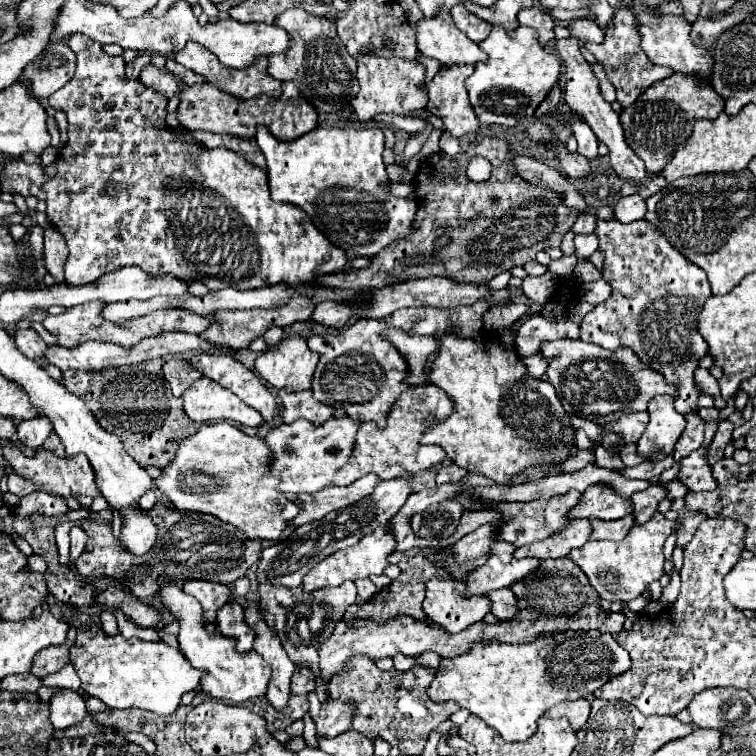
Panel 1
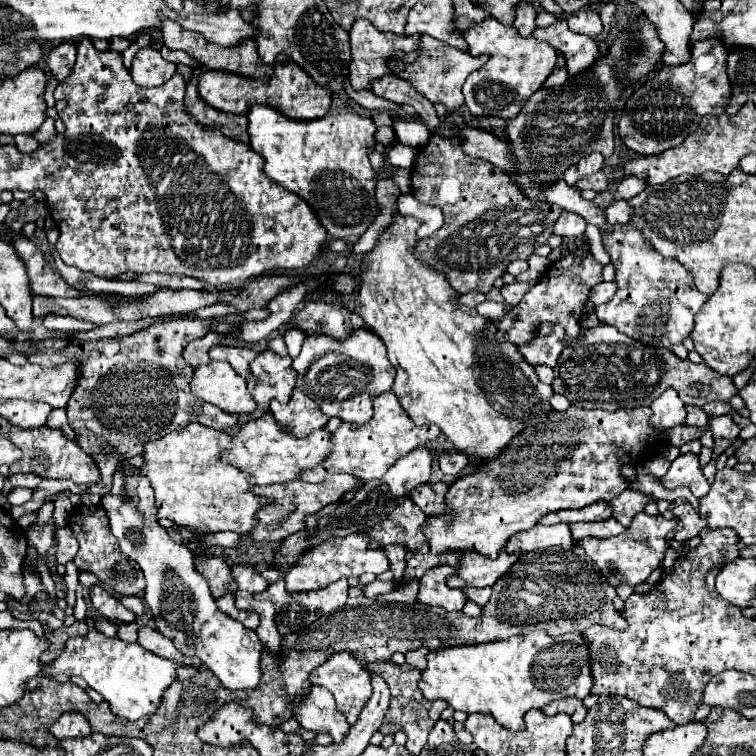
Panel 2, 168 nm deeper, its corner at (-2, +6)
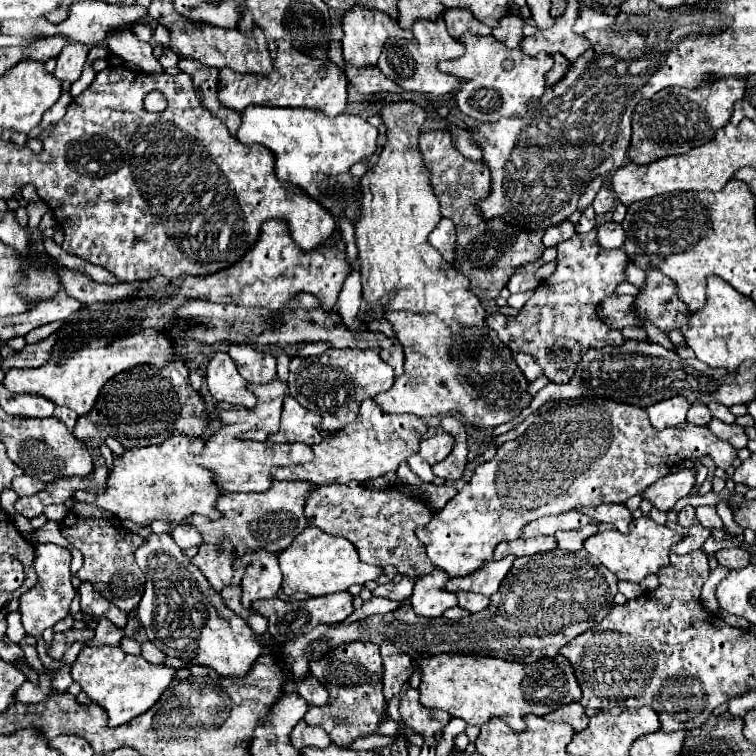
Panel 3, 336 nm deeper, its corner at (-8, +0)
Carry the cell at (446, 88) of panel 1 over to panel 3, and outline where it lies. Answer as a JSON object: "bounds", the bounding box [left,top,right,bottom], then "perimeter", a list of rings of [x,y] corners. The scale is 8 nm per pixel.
{"bounds":[379,17,465,95],"perimeter":[[[443,17],[435,21],[423,21],[415,19],[413,23],[413,37],[411,39],[387,39],[387,47],[383,47],[383,55],[379,55],[379,71],[403,87],[405,91],[415,91],[415,93],[431,93],[431,95],[449,95],[459,87],[459,79],[451,75],[443,75],[437,69],[439,61],[455,59],[463,55],[465,47],[455,41],[443,23]]]}

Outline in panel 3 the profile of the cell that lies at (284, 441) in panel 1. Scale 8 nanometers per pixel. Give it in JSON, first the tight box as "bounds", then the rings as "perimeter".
{"bounds":[199,425,313,493],"perimeter":[[[225,425],[221,427],[211,439],[205,441],[205,447],[199,455],[199,465],[213,471],[215,485],[221,491],[229,493],[261,493],[271,487],[271,469],[273,467],[289,467],[291,463],[307,463],[313,459],[313,451],[305,443],[259,443],[259,441],[247,441],[247,439],[235,439],[235,433],[241,433],[245,429],[239,429],[237,425]]]}

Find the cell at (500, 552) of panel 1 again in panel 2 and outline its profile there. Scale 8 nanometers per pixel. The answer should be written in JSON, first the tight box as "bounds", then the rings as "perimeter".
{"bounds":[447,549,521,587],"perimeter":[[[505,549],[499,553],[497,559],[485,557],[481,553],[465,553],[461,559],[461,569],[457,571],[459,577],[451,577],[447,585],[457,587],[487,587],[493,585],[499,577],[503,577],[509,567],[521,557],[521,551],[507,553]]]}

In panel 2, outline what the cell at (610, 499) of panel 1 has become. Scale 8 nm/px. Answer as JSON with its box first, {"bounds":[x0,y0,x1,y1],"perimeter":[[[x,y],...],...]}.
{"bounds":[539,501,613,525],"perimeter":[[[597,501],[597,505],[587,505],[583,509],[569,509],[569,511],[549,513],[539,523],[553,525],[553,523],[575,523],[575,521],[605,521],[611,515],[613,515],[613,511],[609,509],[609,503]]]}

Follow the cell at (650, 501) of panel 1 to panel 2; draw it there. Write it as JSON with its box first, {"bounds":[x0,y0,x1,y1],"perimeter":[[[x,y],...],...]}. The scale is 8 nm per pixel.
{"bounds":[611,489,649,527],"perimeter":[[[625,489],[625,493],[621,493],[621,497],[615,497],[611,501],[613,517],[619,523],[623,523],[625,527],[629,527],[633,517],[635,517],[635,513],[641,513],[647,503],[649,503],[647,495],[643,495],[639,491],[633,491],[633,489]]]}

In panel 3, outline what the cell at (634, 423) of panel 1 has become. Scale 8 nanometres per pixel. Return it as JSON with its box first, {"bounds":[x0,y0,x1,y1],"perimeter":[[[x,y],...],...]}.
{"bounds":[417,399,737,577],"perimeter":[[[609,399],[559,401],[549,411],[535,417],[523,435],[503,443],[497,449],[497,457],[479,465],[471,481],[465,483],[465,487],[443,507],[443,511],[435,513],[423,529],[417,529],[417,537],[425,545],[431,563],[449,577],[469,575],[493,559],[493,549],[497,543],[517,539],[519,531],[539,517],[565,513],[577,507],[625,503],[629,497],[641,495],[651,483],[665,477],[671,467],[683,459],[699,459],[707,455],[717,467],[727,471],[737,457],[737,449],[731,447],[731,443],[717,439],[707,427],[685,421],[679,427],[659,431],[651,427],[645,409],[631,407],[627,403],[613,403],[615,401]]]}

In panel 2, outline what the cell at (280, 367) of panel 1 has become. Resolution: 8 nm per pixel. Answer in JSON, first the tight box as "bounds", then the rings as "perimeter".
{"bounds":[247,351,297,409],"perimeter":[[[273,351],[259,353],[251,363],[252,377],[247,387],[259,407],[267,409],[271,399],[287,403],[297,381],[297,371],[291,367],[289,355],[277,355]]]}

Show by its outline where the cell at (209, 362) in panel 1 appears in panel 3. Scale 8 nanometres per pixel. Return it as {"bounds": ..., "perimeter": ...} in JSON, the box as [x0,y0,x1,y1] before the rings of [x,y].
{"bounds":[229,343,277,383],"perimeter":[[[235,343],[229,355],[239,363],[239,373],[251,383],[269,383],[277,373],[277,359],[267,351],[259,351],[247,343]]]}

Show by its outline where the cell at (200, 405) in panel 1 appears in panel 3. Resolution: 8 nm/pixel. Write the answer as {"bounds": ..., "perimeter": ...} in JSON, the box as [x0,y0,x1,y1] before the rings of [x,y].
{"bounds":[205,351,257,407],"perimeter":[[[217,351],[211,357],[205,371],[205,379],[211,395],[217,401],[243,407],[253,407],[257,401],[255,395],[247,389],[247,381],[239,375],[237,363],[225,351]]]}

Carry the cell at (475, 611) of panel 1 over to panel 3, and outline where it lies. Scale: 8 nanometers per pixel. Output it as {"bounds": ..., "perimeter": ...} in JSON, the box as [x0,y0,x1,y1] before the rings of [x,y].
{"bounds":[411,569,457,617],"perimeter":[[[433,569],[429,575],[417,579],[411,595],[411,607],[419,617],[441,617],[445,609],[457,605],[457,597],[445,591],[447,579],[447,573],[441,569]]]}

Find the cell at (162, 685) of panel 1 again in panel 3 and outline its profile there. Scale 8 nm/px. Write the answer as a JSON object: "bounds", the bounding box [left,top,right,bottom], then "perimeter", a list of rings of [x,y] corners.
{"bounds":[71,645,175,727],"perimeter":[[[111,645],[83,647],[75,663],[71,665],[73,681],[81,685],[81,689],[87,693],[87,697],[93,703],[97,703],[107,711],[111,727],[129,723],[137,715],[151,709],[161,697],[161,693],[173,681],[173,675],[175,675],[173,667],[153,665],[143,657],[127,655],[121,647],[111,647]]]}

